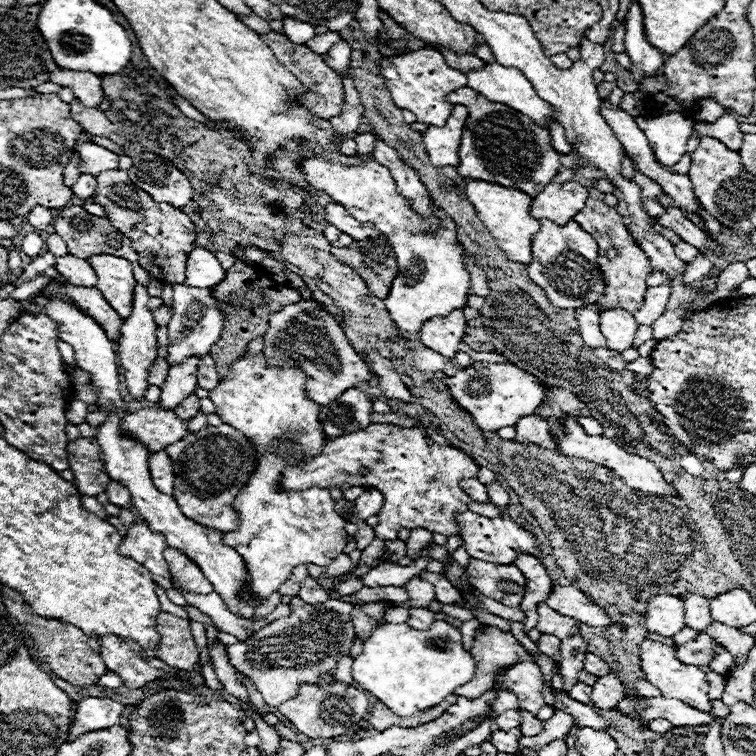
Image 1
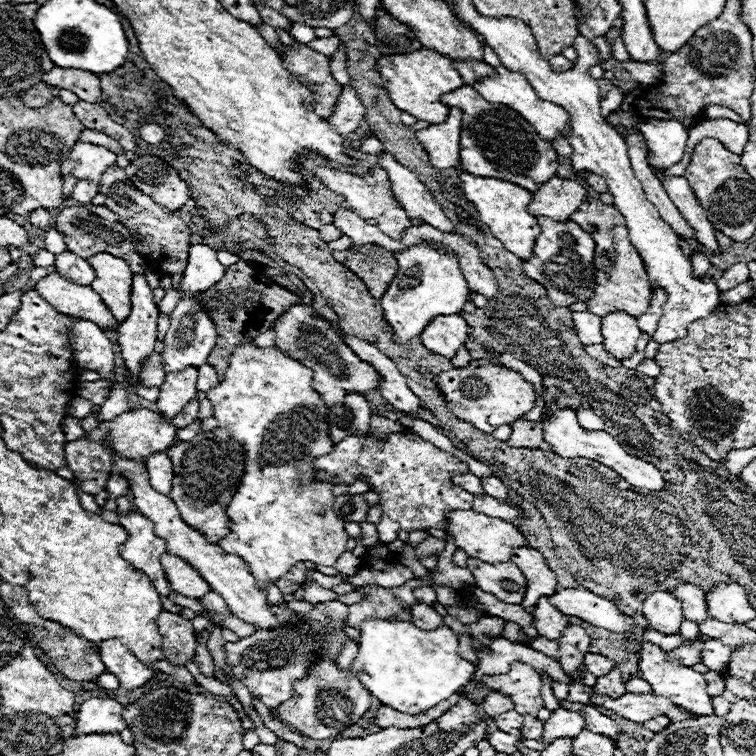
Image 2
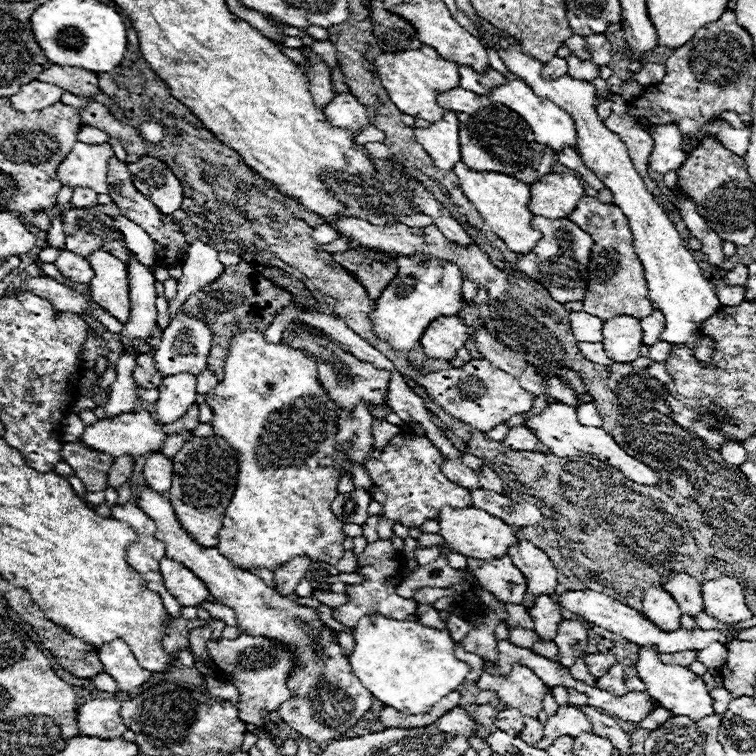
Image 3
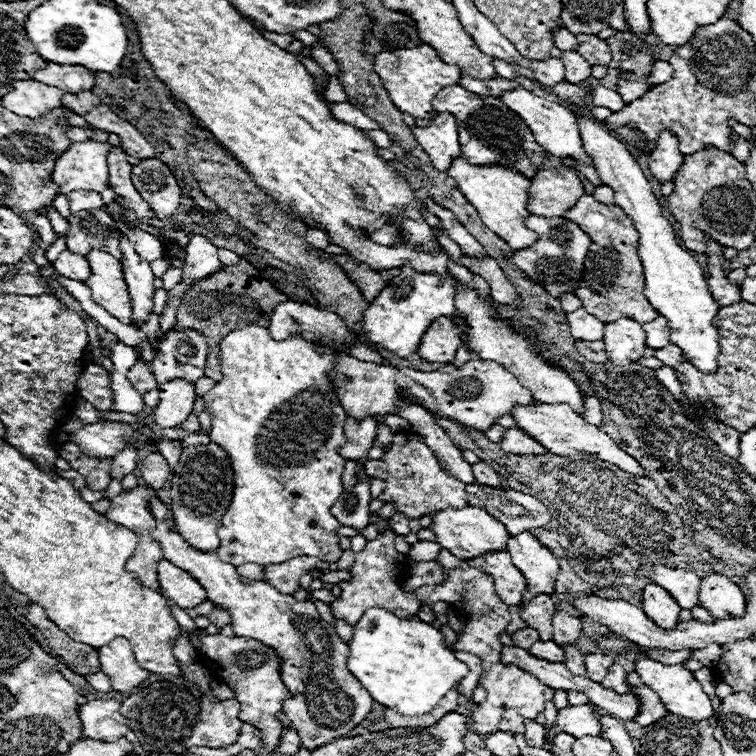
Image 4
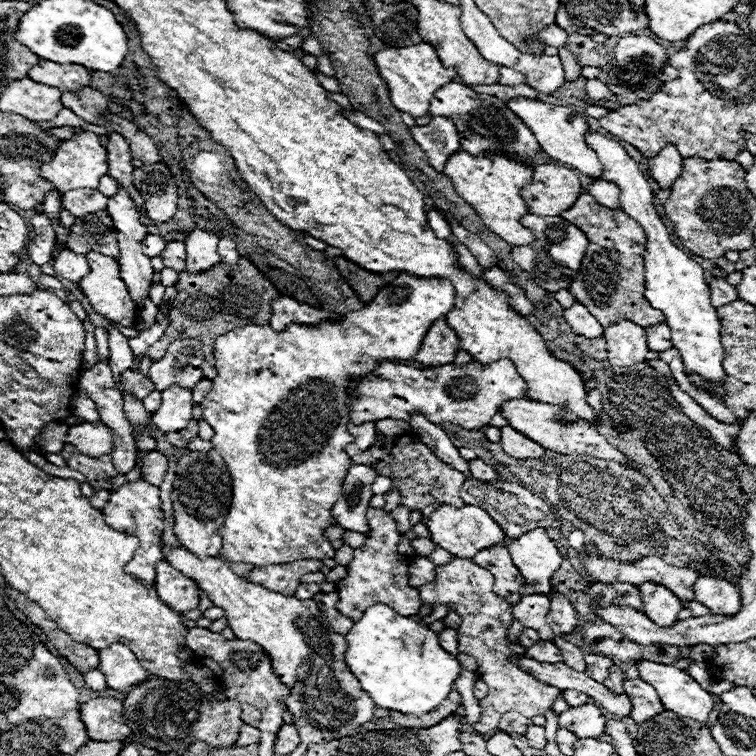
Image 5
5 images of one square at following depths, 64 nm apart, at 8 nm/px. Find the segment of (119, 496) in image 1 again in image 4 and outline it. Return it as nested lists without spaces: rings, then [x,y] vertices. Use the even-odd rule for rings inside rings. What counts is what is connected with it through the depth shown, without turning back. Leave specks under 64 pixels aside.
[[[130,444],[122,452],[118,452],[118,456],[112,456],[112,478],[122,480],[126,474],[134,472],[136,456],[138,456],[138,450]]]

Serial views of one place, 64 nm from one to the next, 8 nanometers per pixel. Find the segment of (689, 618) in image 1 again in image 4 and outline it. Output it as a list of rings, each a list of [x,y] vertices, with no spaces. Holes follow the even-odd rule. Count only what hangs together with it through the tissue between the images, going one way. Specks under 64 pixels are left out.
[[[644,564],[636,570],[638,576],[646,576],[656,584],[662,584],[684,608],[692,608],[698,604],[698,586],[700,578],[694,572],[680,570],[680,568],[668,568],[662,564]]]

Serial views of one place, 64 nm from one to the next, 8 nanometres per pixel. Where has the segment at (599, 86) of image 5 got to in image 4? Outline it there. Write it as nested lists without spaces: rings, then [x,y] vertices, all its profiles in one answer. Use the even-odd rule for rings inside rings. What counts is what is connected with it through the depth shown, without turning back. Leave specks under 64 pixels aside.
[[[602,84],[590,86],[590,94],[592,94],[592,102],[596,106],[604,106],[604,108],[610,108],[610,110],[622,110],[624,108],[622,98],[614,90],[610,90]]]

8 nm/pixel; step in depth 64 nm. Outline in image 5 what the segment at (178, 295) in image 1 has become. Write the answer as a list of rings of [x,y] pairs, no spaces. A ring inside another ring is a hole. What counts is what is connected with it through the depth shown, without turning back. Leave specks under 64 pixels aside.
[[[176,340],[168,346],[166,356],[160,362],[150,366],[150,380],[154,380],[154,388],[162,392],[162,388],[170,388],[170,384],[182,384],[182,388],[194,390],[194,386],[202,380],[202,350],[198,340]]]

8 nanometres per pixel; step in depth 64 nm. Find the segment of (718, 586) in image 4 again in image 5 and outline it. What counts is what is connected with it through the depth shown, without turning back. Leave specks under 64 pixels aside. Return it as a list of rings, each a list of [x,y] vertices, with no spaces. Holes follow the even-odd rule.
[[[700,576],[694,584],[696,600],[706,604],[712,614],[736,614],[742,606],[740,588],[728,580]]]

